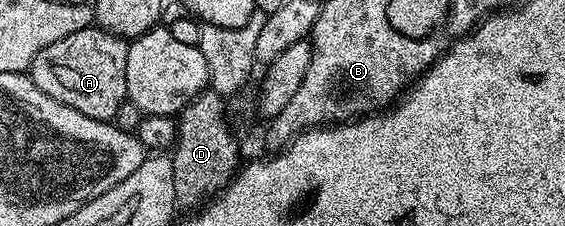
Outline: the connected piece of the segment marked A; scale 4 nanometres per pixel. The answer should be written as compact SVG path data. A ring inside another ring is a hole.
M100 26L75 30L75 34L43 46L43 50L28 61L27 75L43 94L55 98L55 102L71 106L71 110L79 110L79 114L87 114L87 118L112 121L120 104L127 99L126 47L122 37Z

